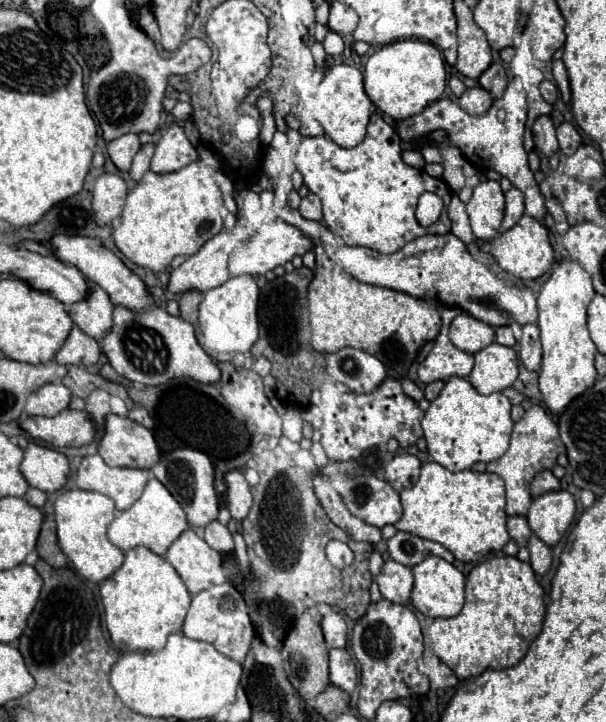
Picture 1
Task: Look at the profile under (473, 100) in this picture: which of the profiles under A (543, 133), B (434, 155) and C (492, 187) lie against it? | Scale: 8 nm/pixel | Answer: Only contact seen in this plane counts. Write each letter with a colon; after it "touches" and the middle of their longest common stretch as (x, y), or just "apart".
A: apart
B: apart
C: apart

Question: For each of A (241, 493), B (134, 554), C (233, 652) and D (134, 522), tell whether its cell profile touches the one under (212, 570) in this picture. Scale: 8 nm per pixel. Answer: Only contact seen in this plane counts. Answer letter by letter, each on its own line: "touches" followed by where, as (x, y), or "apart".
A: apart
B: touches (177, 574)
C: touches (201, 591)
D: touches (174, 540)

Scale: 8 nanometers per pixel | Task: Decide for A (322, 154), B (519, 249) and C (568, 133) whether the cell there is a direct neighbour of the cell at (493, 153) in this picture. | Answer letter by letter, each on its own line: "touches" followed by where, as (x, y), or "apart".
A: touches (397, 134)
B: touches (533, 217)
C: apart

